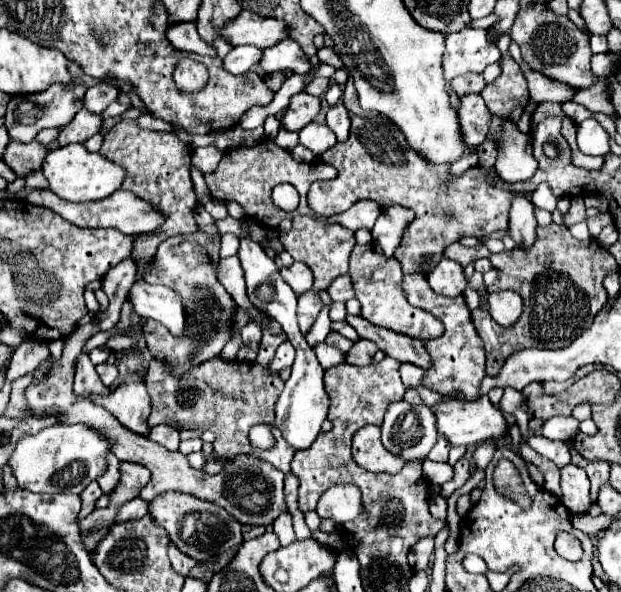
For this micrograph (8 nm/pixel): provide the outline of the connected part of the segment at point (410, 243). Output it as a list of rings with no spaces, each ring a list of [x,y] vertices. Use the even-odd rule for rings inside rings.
[[[351,114],[351,134],[347,142],[329,148],[321,160],[337,168],[337,180],[315,182],[307,194],[307,202],[315,216],[331,218],[349,210],[357,200],[369,198],[385,204],[401,204],[415,212],[415,220],[407,226],[395,258],[401,262],[405,274],[423,272],[419,260],[431,254],[433,268],[445,246],[457,242],[461,236],[485,238],[497,230],[509,226],[509,210],[513,202],[513,192],[497,190],[489,186],[483,168],[475,166],[463,172],[459,178],[449,178],[449,166],[433,166],[423,158],[417,158],[405,136],[387,118],[359,118]]]

